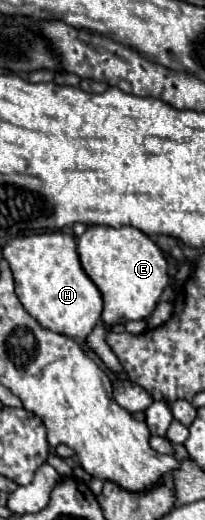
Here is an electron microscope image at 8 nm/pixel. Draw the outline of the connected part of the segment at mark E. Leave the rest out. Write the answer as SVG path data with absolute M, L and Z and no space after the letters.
M89 226L77 240L77 252L83 270L103 294L101 320L107 326L149 318L163 290L169 286L169 266L163 252L147 234L133 226Z

